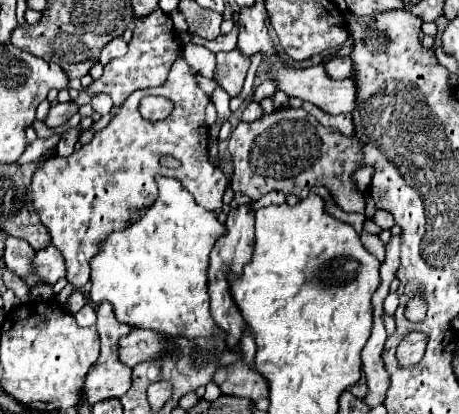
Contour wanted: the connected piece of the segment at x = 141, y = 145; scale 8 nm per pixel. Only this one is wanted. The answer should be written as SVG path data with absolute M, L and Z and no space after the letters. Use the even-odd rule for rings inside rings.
M177 59L167 81L161 87L141 89L129 95L111 123L97 131L95 137L75 151L71 157L47 159L33 177L33 205L41 223L51 233L51 243L65 259L65 279L81 289L89 283L89 261L101 249L105 235L129 227L137 221L145 209L157 199L155 175L167 175L181 179L183 187L193 195L195 203L207 211L219 211L223 205L223 193L227 189L227 177L219 167L213 167L207 159L209 127L205 123L205 107L209 95L195 83L193 71L185 59ZM145 95L169 97L175 105L171 115L163 121L147 121L139 113L139 101ZM161 155L171 155L181 161L177 169L165 169L159 165Z

